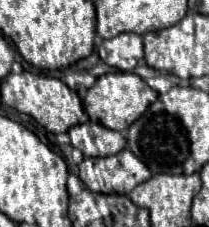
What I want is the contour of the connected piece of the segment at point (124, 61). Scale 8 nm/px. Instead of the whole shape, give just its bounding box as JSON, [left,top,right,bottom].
[99,32,143,72]

